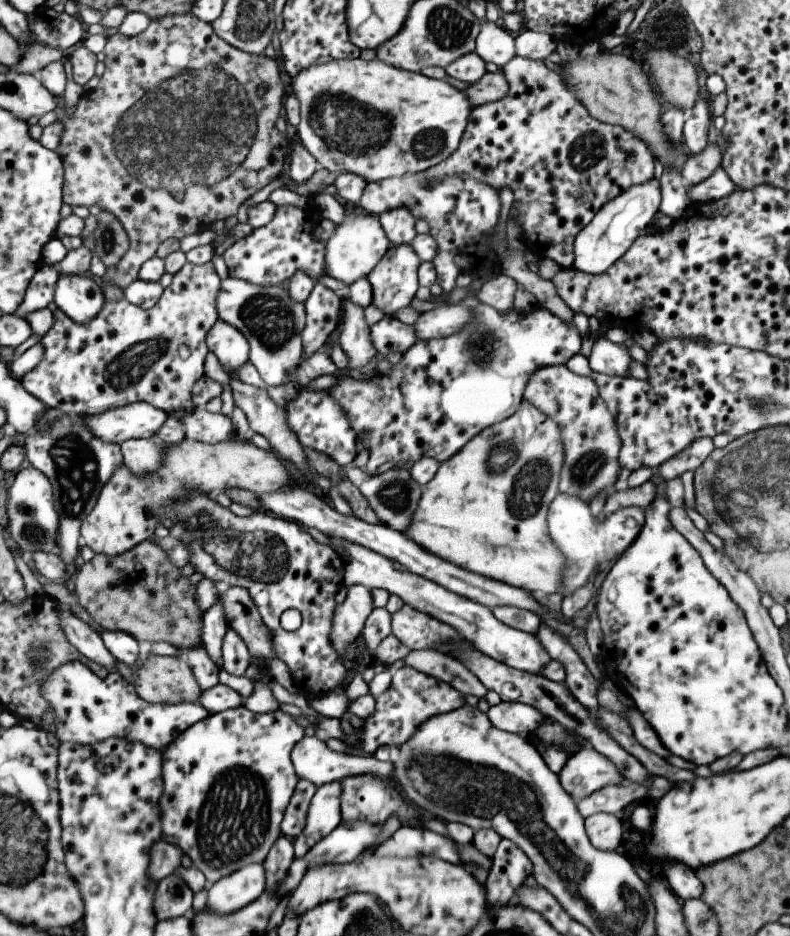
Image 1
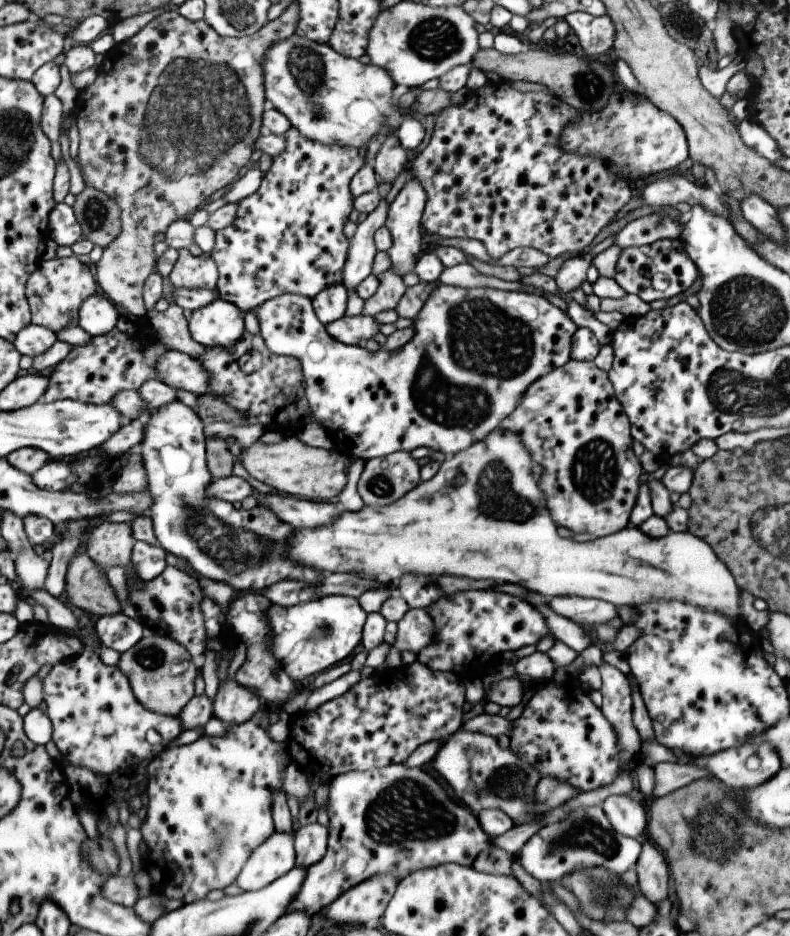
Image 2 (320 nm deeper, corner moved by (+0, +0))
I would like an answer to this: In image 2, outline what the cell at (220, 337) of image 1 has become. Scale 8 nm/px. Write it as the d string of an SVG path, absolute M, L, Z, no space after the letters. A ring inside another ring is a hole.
M221 299L186 313L190 338L200 346L229 348L244 332L244 313Z

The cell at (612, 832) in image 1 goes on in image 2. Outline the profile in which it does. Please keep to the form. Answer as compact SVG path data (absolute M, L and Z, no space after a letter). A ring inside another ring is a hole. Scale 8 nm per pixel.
M607 796L600 805L613 832L629 838L639 838L647 825L642 806L629 796Z

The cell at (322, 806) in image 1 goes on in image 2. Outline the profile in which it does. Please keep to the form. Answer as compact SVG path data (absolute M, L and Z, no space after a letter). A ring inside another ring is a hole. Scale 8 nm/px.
M317 822L296 826L292 832L295 866L308 868L325 855L328 831Z

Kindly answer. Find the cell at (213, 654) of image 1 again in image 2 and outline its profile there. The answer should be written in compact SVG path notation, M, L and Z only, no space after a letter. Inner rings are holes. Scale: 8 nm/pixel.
M219 678L219 688L212 699L213 715L223 725L241 724L251 718L263 703L235 680Z

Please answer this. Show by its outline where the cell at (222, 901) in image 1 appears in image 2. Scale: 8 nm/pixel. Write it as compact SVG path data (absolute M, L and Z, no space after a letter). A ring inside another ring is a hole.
M274 832L255 848L235 878L243 891L255 891L268 886L295 867L292 834Z

